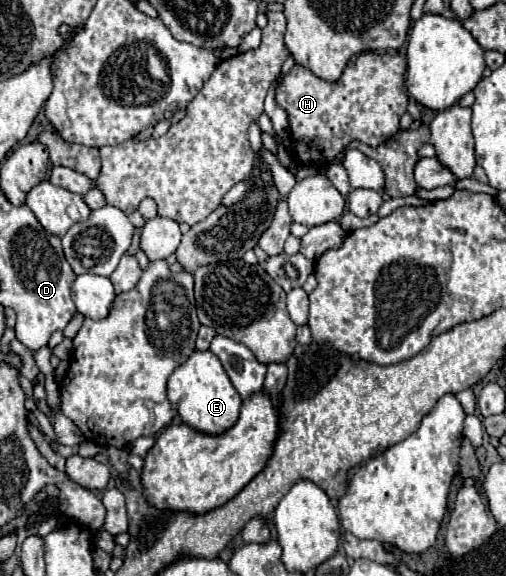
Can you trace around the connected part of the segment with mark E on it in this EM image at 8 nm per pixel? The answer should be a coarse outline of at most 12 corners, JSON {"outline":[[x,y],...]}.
{"outline":[[195,350],[169,378],[181,420],[221,434],[241,396],[211,350]]}

